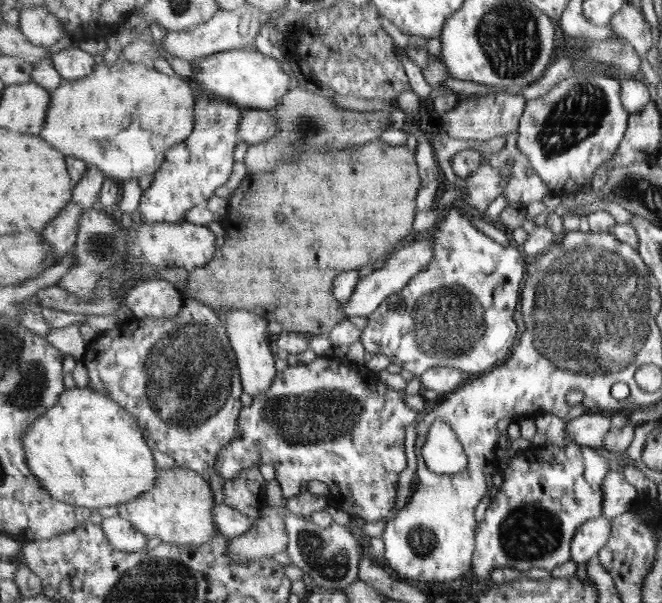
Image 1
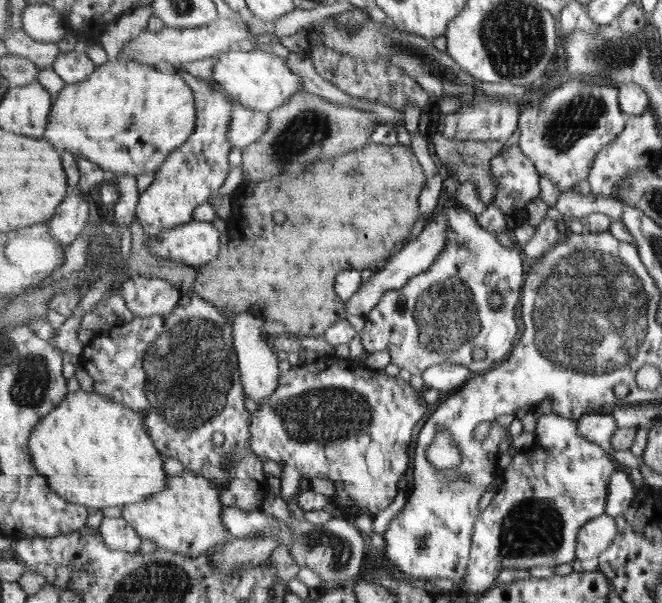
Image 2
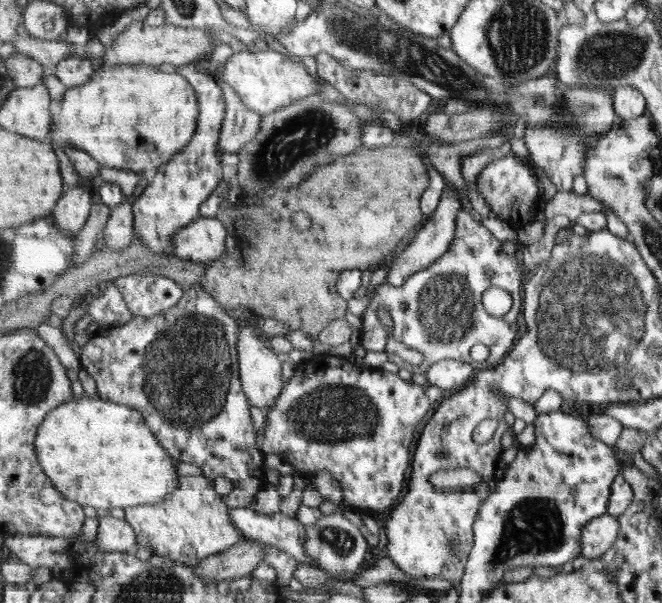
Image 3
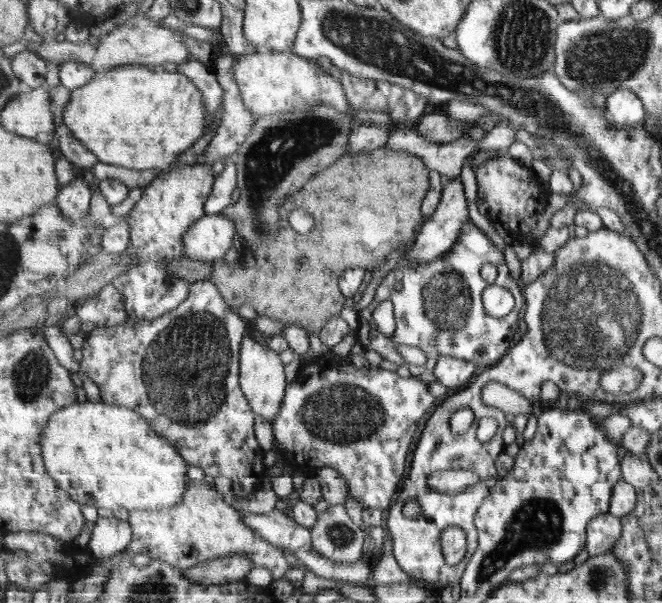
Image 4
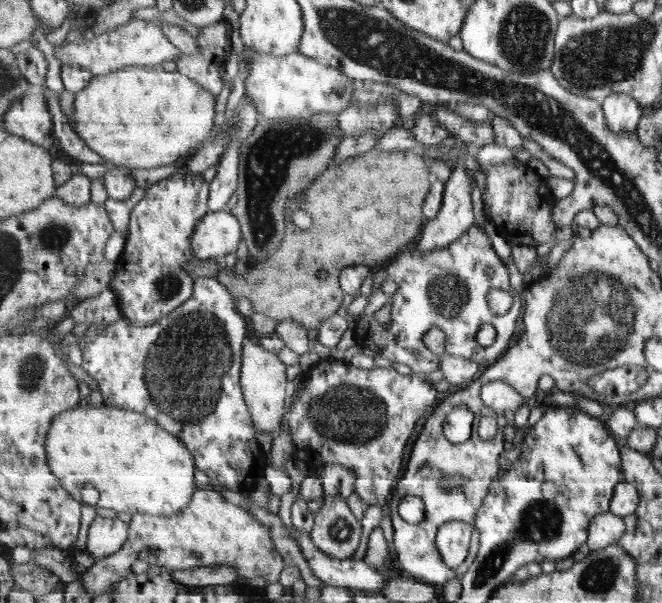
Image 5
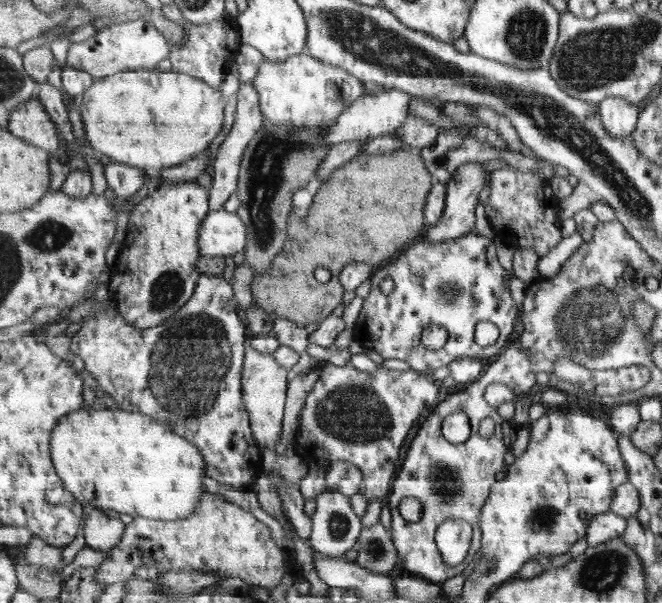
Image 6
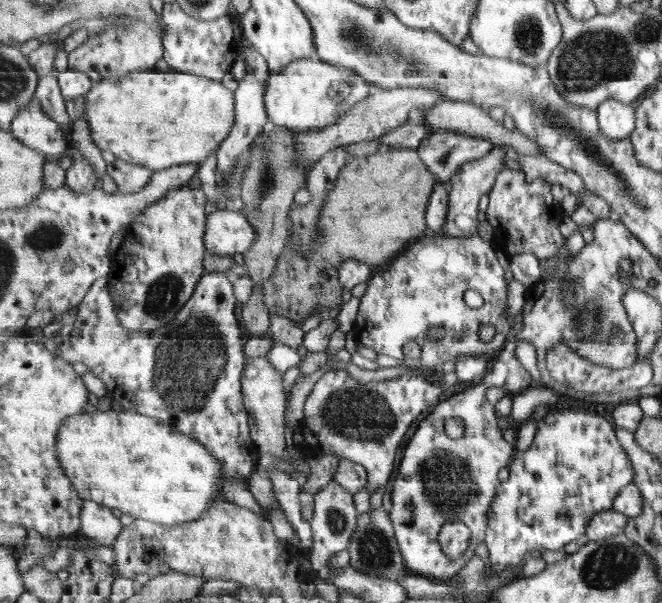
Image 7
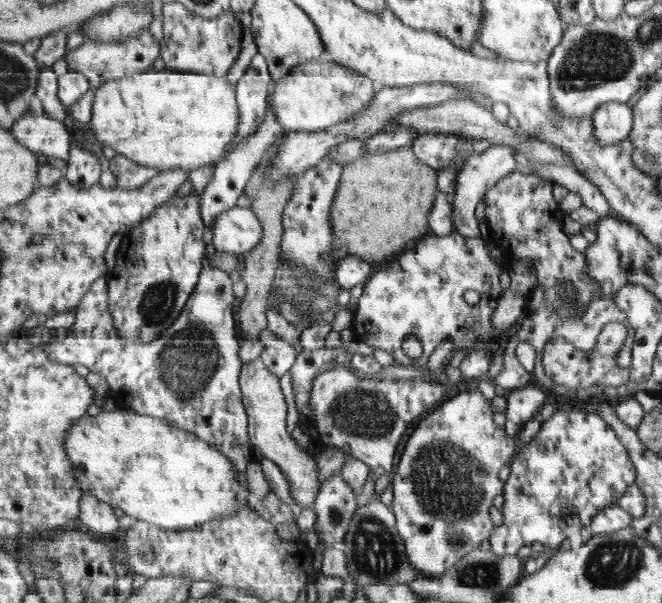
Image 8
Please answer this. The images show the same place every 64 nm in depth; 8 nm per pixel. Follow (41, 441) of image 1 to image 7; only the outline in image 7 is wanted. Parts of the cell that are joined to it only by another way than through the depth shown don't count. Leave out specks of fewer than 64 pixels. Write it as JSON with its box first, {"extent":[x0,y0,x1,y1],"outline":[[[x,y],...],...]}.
{"extent":[58,407,226,525],"outline":[[[99,407],[95,413],[81,413],[71,416],[67,422],[63,423],[59,431],[58,438],[58,454],[59,460],[63,462],[63,470],[67,472],[67,476],[71,478],[72,484],[78,490],[82,500],[91,500],[98,502],[107,508],[117,508],[121,513],[130,515],[135,519],[145,519],[164,525],[177,525],[189,521],[197,520],[205,511],[211,510],[211,503],[215,503],[215,499],[223,497],[221,494],[222,482],[226,477],[223,476],[223,462],[218,457],[213,456],[208,448],[200,444],[199,440],[195,440],[193,436],[187,436],[177,431],[174,427],[167,423],[163,423],[160,419],[152,416],[145,416],[132,411],[121,410],[116,412],[115,408]]]}

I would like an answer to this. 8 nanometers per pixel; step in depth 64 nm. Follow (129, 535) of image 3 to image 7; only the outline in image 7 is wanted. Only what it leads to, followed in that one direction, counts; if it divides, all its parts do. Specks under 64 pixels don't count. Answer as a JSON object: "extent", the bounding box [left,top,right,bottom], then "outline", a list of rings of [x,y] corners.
{"extent":[82,500,124,547],"outline":[[[91,500],[83,501],[82,529],[86,539],[101,546],[113,547],[124,530],[111,508]]]}

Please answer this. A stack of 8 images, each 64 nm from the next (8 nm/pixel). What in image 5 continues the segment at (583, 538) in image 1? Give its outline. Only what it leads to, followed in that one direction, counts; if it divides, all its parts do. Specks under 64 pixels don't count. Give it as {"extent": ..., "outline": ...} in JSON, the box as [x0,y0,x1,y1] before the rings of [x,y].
{"extent":[588,511,626,552],"outline":[[[611,511],[595,516],[590,524],[588,546],[592,552],[597,552],[611,544],[616,544],[626,532],[624,517]]]}

